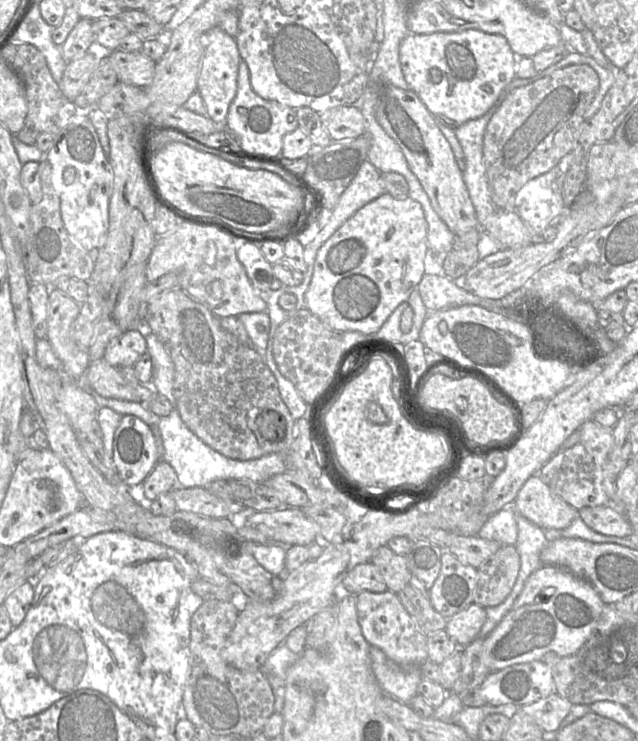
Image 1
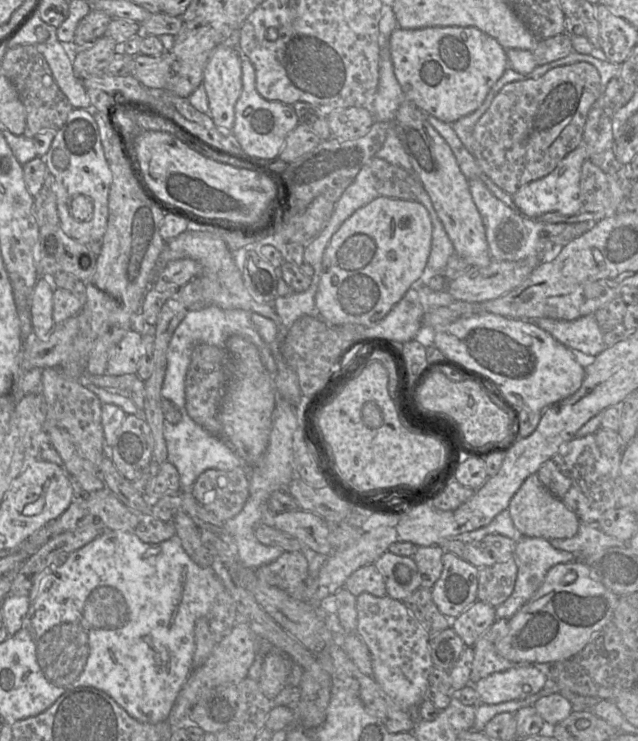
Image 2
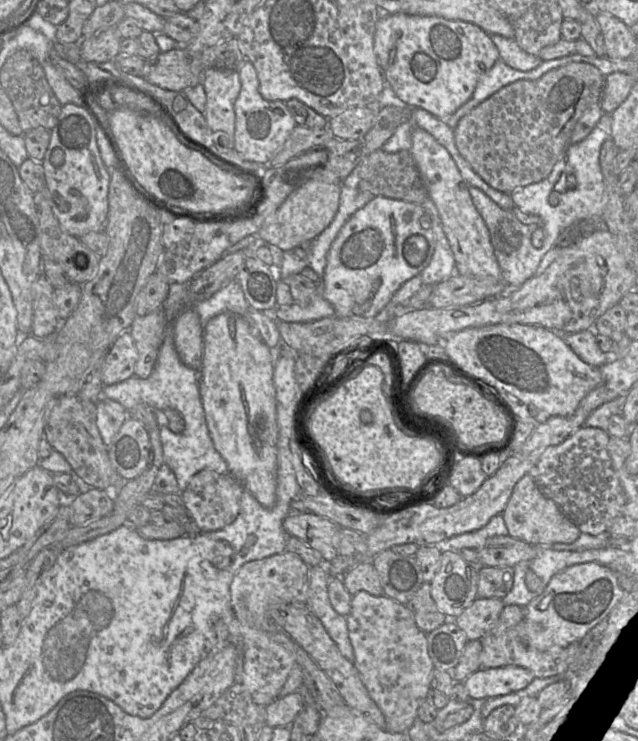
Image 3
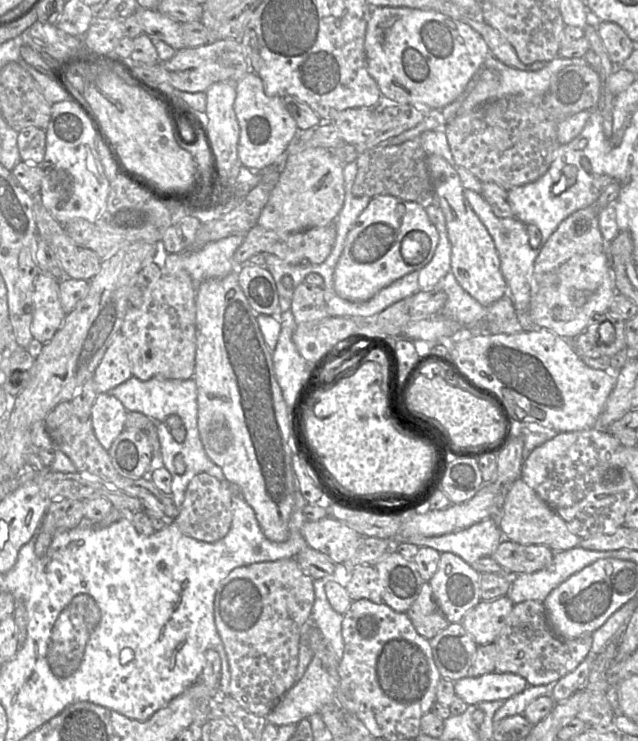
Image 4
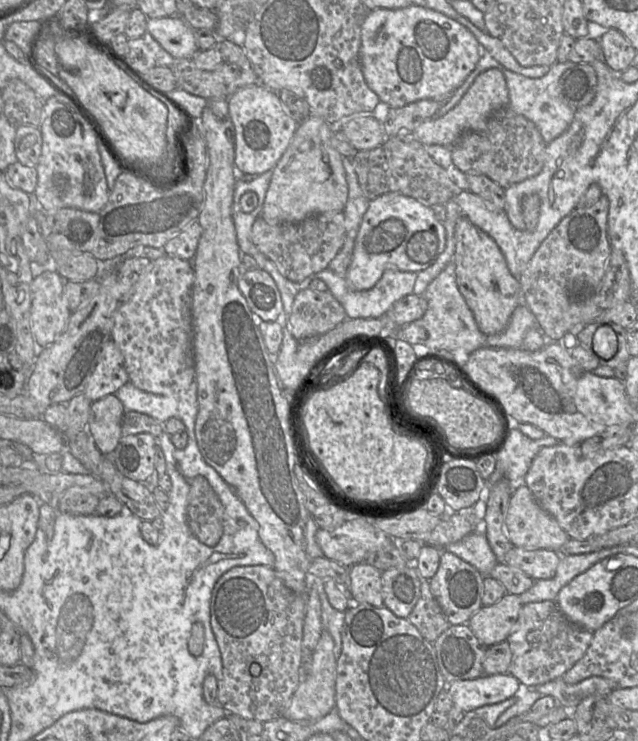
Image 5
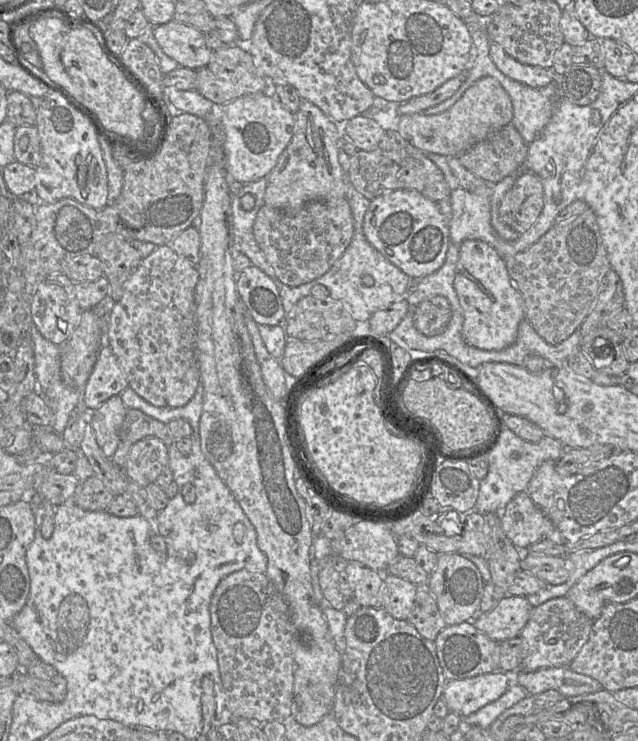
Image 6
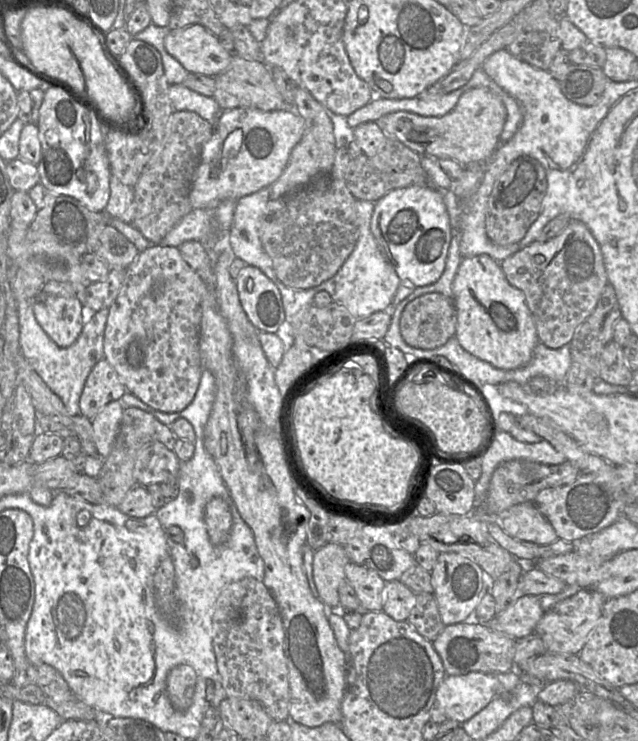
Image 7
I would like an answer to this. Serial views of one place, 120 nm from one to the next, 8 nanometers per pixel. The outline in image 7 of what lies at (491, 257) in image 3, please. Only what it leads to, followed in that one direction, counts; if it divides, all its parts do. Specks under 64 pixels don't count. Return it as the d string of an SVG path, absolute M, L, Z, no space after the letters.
M487 254L463 257L452 282L456 310L456 333L467 352L498 369L512 370L526 365L539 339L524 293L506 279L498 261Z

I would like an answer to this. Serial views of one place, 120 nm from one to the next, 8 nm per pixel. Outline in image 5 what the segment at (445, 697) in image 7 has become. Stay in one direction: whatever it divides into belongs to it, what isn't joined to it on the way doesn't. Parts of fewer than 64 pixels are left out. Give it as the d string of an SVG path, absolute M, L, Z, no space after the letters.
M507 671L483 674L474 679L455 680L448 683L446 688L453 704L468 712L514 696L520 689L520 684L520 681Z

